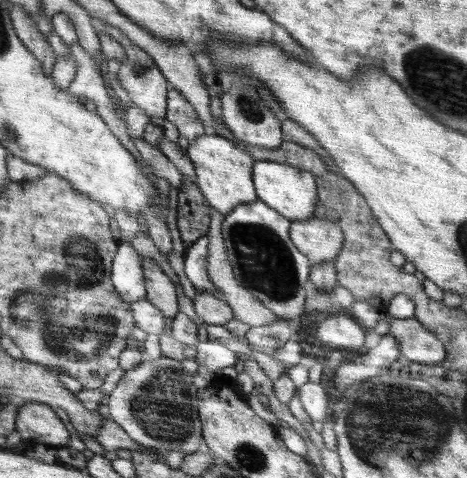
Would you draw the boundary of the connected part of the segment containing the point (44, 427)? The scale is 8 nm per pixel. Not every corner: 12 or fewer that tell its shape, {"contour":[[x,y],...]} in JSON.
{"contour":[[35,401],[18,413],[25,444],[68,446],[70,433],[49,405]]}

